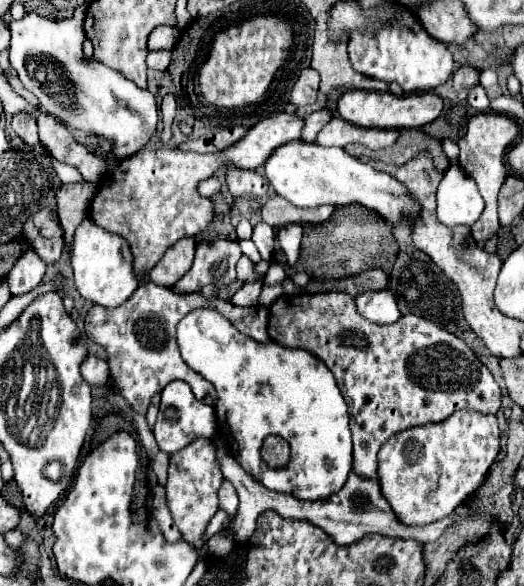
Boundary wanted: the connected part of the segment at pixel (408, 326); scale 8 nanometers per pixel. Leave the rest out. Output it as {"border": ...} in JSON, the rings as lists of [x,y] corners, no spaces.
{"border":[[[344,292],[326,294],[294,294],[280,296],[270,306],[268,336],[288,348],[304,348],[318,356],[334,374],[338,388],[348,404],[352,442],[354,442],[354,472],[362,478],[378,478],[378,450],[390,436],[410,428],[432,422],[444,422],[456,410],[470,410],[480,414],[498,414],[502,408],[502,392],[490,370],[476,358],[472,348],[436,326],[432,320],[406,314],[398,322],[380,326],[364,320],[356,308],[354,298]]]}

